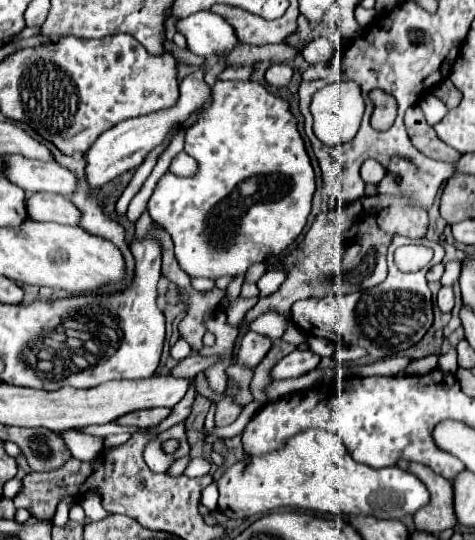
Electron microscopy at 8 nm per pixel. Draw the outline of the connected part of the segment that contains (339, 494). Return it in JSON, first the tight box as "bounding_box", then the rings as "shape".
{"bounding_box":[218,431,430,519],"shape":[[[306,431],[298,437],[294,435],[284,449],[272,451],[262,457],[248,457],[244,461],[234,463],[232,467],[224,469],[222,477],[218,479],[218,509],[228,511],[228,517],[240,519],[250,517],[258,513],[266,513],[280,507],[290,509],[310,509],[320,513],[334,513],[334,515],[372,515],[378,519],[402,519],[404,515],[414,515],[418,509],[426,507],[430,503],[428,489],[408,471],[402,471],[398,467],[384,467],[384,469],[372,469],[368,465],[356,463],[350,453],[346,451],[344,443],[334,435],[326,431]]]}

